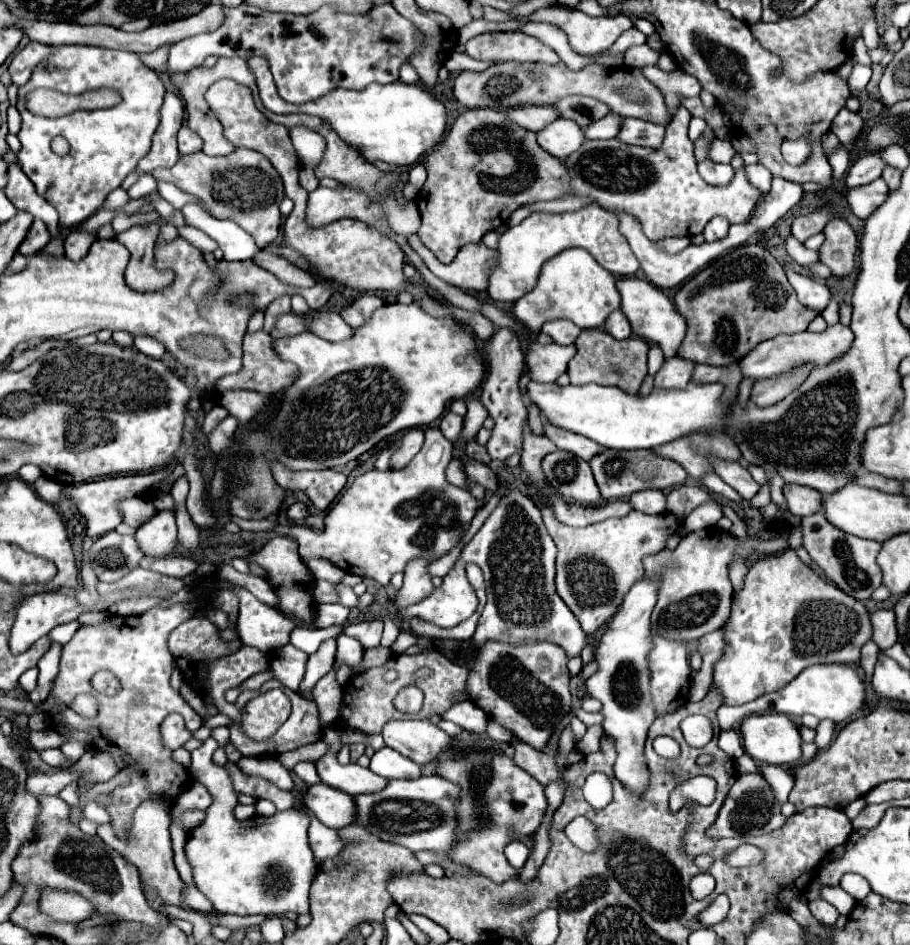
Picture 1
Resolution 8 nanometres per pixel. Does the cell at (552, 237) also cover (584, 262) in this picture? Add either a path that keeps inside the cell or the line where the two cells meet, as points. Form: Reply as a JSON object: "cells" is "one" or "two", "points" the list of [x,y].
{"cells":"two","points":[[514,302],[526,293],[529,293],[536,286],[542,265],[548,259],[569,248],[586,249],[606,271],[613,273],[615,278],[617,278]]}

